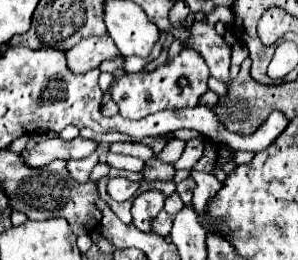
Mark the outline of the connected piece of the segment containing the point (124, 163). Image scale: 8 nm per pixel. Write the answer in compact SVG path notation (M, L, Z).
M109 151L107 163L117 167L117 169L127 169L127 171L141 171L143 169L143 161L137 157L129 157L129 155L117 155Z

